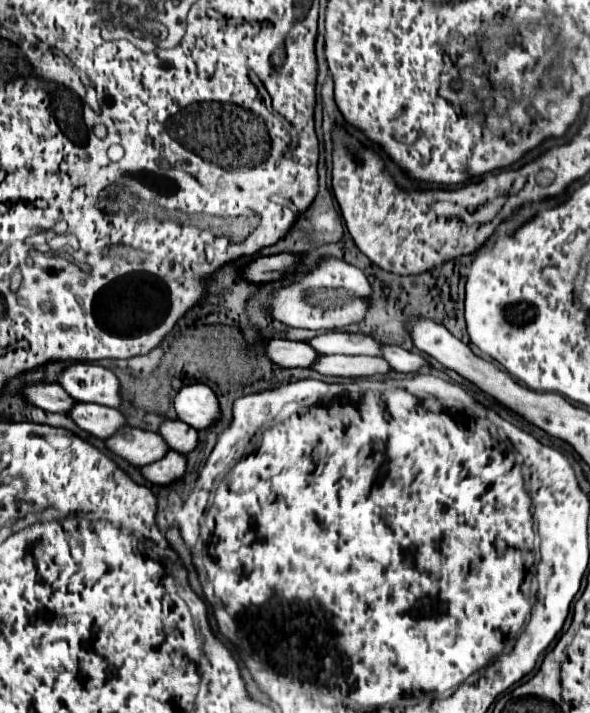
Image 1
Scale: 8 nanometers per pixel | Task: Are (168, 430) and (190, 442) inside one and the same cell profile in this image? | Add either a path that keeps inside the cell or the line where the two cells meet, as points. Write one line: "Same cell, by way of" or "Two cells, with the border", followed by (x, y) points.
Same cell, by way of (179, 434)

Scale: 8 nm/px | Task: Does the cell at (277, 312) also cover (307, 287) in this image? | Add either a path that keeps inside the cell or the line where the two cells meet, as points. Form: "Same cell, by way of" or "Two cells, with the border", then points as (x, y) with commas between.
Same cell, by way of (291, 296)

